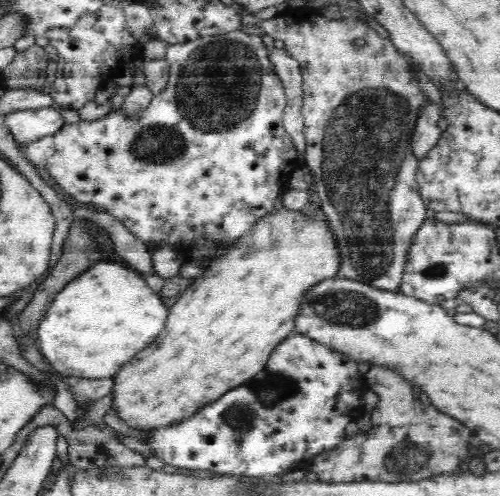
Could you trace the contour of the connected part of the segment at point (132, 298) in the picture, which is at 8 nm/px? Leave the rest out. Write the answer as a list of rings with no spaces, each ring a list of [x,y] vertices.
[[[100,261],[69,281],[68,285],[53,297],[52,303],[40,320],[36,336],[39,349],[53,371],[68,377],[100,379],[116,375],[120,367],[130,363],[136,353],[154,343],[154,339],[166,325],[168,314],[169,309],[162,302],[160,295],[147,284],[136,269],[125,263]]]

